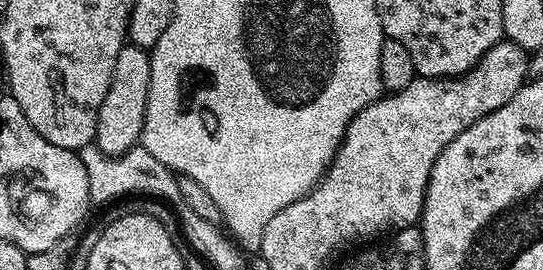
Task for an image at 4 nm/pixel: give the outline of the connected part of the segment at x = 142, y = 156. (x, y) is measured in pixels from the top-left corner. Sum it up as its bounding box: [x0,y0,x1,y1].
[80,144,182,204]

